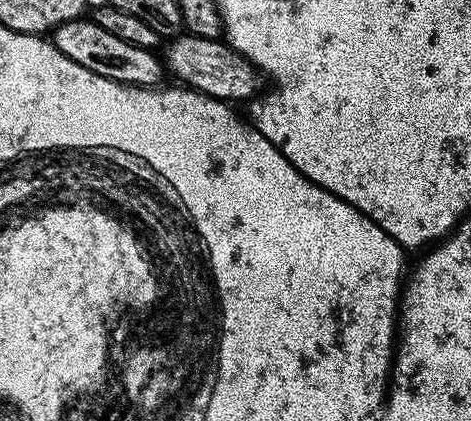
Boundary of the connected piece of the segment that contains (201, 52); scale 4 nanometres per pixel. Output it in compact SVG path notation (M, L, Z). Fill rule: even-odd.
M180 35L166 42L167 57L165 69L168 74L176 77L188 89L196 89L219 101L236 103L250 102L260 92L261 74L249 59L245 59L223 39L201 39L190 35Z

